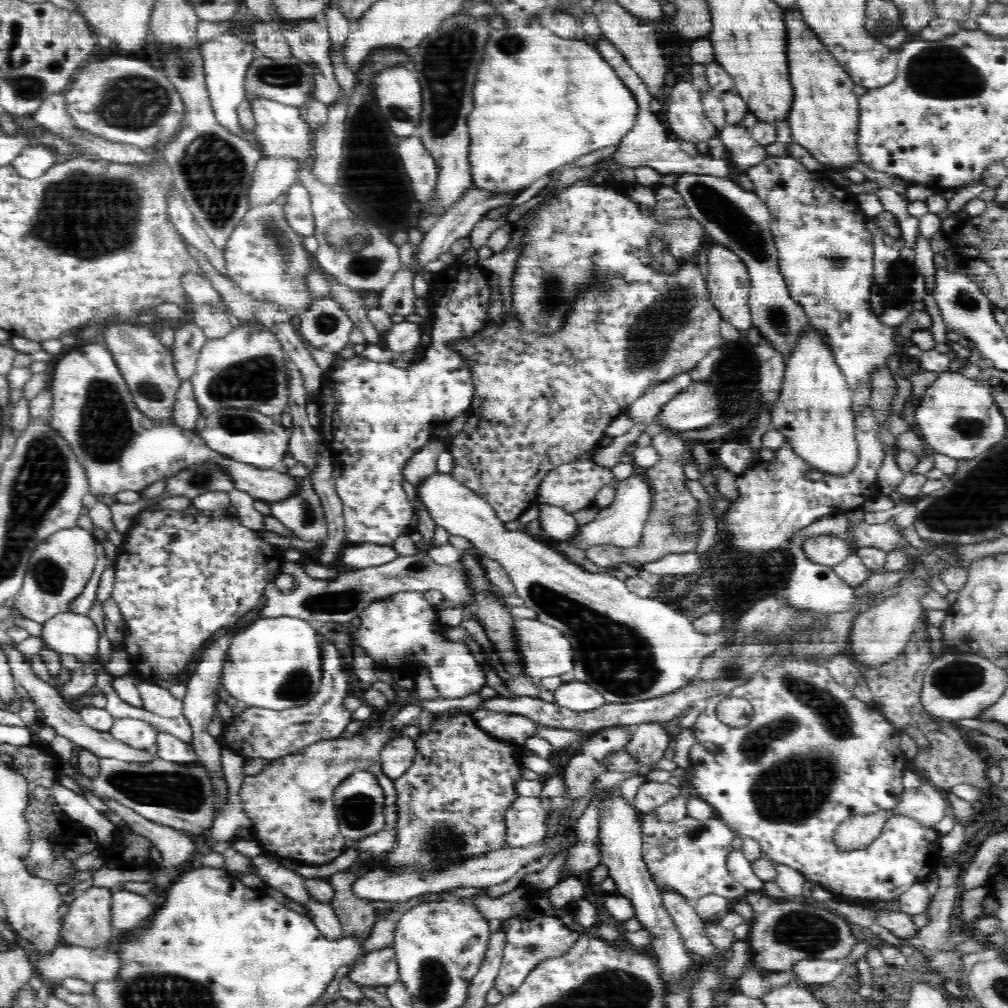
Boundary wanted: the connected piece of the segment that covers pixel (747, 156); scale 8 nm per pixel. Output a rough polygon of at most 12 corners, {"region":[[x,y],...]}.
{"region":[[724,126],[726,158],[742,171],[769,157],[749,129]]}

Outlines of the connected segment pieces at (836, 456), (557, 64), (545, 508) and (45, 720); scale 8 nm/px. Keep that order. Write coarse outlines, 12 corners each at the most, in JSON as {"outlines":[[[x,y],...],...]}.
{"outlines":[[[810,330],[771,428],[807,468],[852,475],[852,394]],[[538,18],[493,30],[468,118],[490,191],[632,131],[624,78]],[[539,504],[538,519],[550,538],[563,542],[578,524],[555,504]],[[16,651],[7,652],[17,685],[44,725],[99,758],[148,764],[156,752],[132,748],[86,726]]]}

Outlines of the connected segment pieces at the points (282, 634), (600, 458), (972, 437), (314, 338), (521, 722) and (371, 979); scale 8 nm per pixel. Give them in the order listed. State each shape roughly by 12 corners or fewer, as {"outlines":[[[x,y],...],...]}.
{"outlines":[[[288,616],[232,634],[221,683],[292,709],[319,692],[323,646]],[[645,424],[596,447],[589,460],[604,470],[620,464],[620,456],[643,433]],[[939,373],[912,414],[929,447],[985,456],[1006,432],[987,385]],[[336,296],[301,316],[306,347],[341,351],[354,321]],[[478,708],[492,736],[524,744],[537,730],[522,713]],[[394,947],[366,952],[345,980],[375,988],[397,981]]]}

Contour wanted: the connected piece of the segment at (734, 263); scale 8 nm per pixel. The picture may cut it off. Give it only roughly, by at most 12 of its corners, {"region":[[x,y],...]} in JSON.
{"region":[[710,246],[706,280],[723,322],[753,326],[749,277],[741,260]]}

